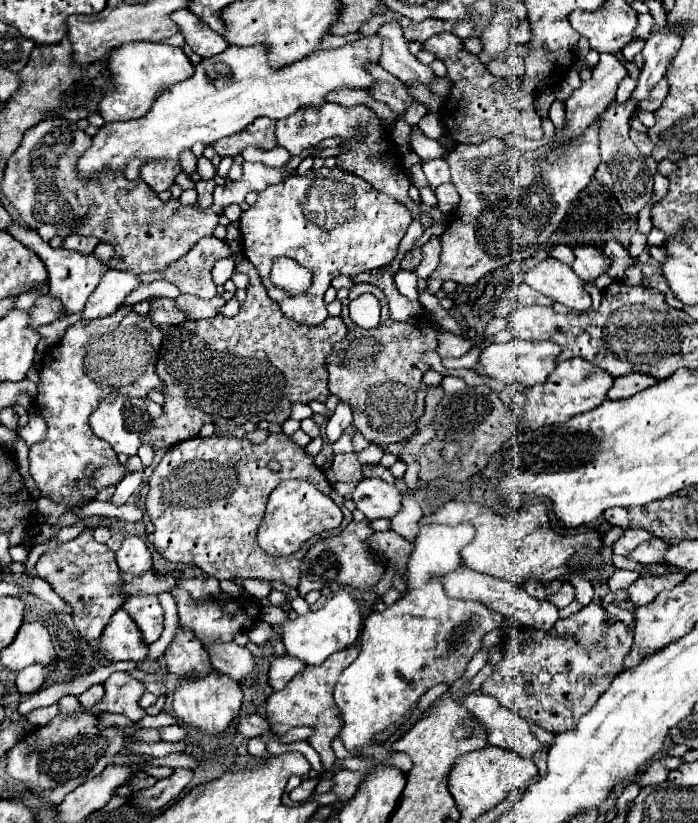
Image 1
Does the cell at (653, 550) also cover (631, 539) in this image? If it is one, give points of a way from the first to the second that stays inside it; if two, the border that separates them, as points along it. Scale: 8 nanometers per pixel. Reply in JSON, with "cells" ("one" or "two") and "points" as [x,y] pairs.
{"cells":"two","points":[[629,557],[636,550],[636,547],[638,547],[638,545],[651,541],[653,538]]}

